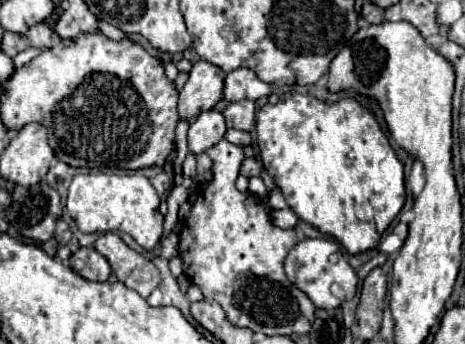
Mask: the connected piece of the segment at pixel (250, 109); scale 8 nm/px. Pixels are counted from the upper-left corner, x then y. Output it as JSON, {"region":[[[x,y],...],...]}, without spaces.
{"region":[[[239,100],[229,104],[223,110],[227,128],[237,128],[237,130],[253,130],[255,128],[255,102],[251,100]]]}

